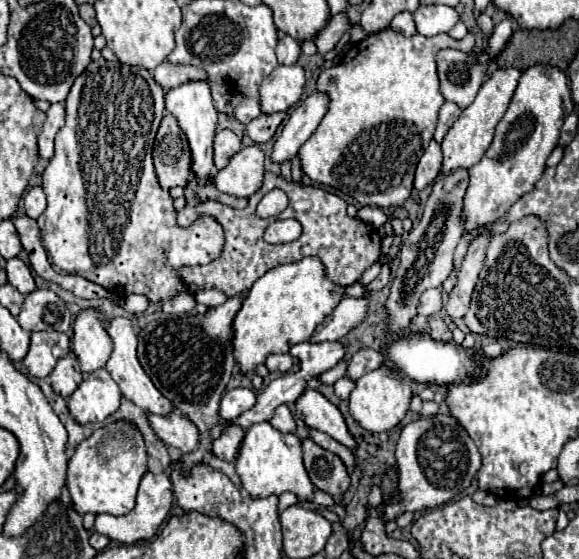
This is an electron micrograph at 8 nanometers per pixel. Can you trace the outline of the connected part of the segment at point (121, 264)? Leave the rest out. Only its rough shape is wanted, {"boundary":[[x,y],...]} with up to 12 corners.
{"boundary":[[92,62],[38,218],[52,264],[164,302],[222,226],[176,224],[152,164],[164,90]]}

